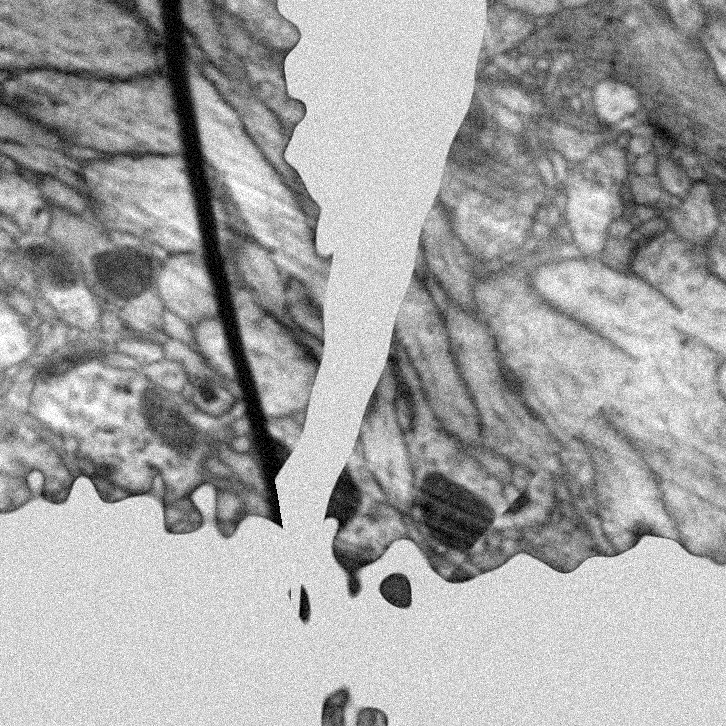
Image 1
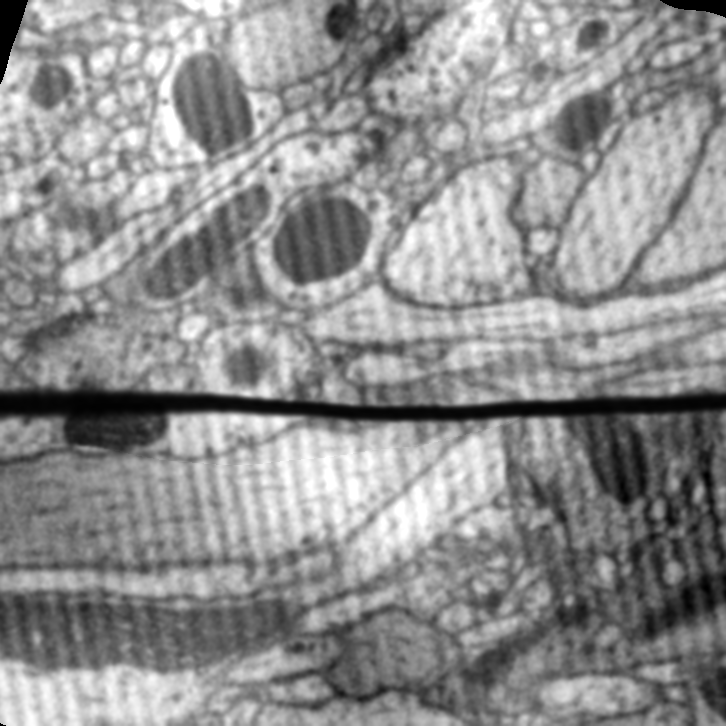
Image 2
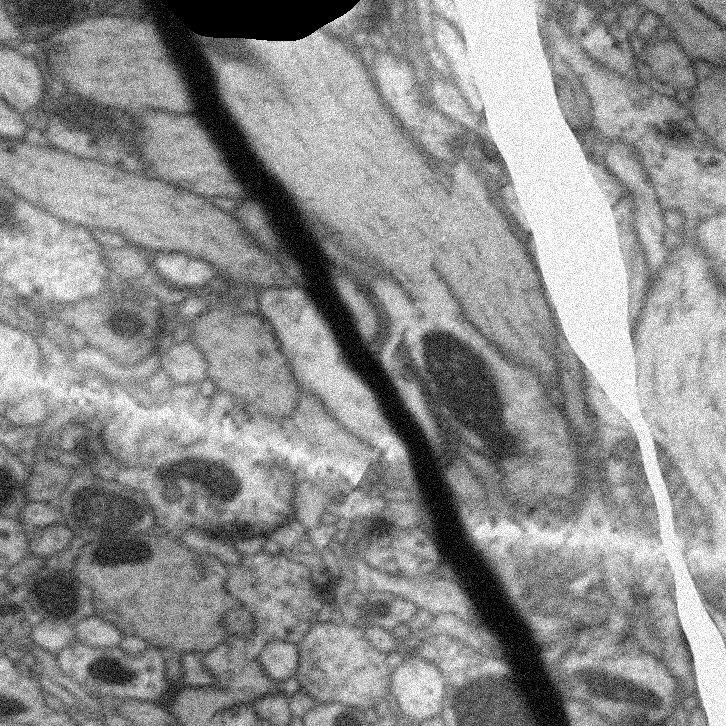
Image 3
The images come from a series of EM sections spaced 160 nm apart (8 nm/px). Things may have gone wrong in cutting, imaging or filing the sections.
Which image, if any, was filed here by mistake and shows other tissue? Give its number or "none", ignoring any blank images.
none

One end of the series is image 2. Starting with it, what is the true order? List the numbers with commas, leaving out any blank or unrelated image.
2, 1, 3

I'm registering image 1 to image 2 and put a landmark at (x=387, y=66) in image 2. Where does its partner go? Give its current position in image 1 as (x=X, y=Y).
(x=126, y=472)

